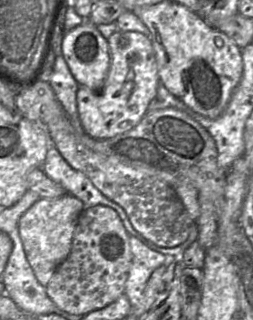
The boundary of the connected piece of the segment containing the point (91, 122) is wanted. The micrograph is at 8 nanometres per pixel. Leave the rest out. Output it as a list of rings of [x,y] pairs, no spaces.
[[[116,31],[108,39],[110,66],[99,91],[86,86],[77,90],[77,110],[85,133],[109,139],[134,128],[147,113],[160,81],[151,38],[136,31]]]

